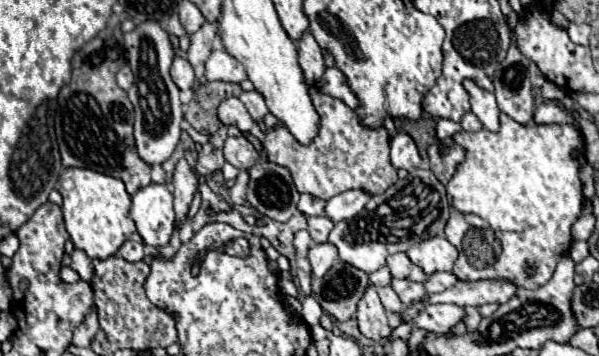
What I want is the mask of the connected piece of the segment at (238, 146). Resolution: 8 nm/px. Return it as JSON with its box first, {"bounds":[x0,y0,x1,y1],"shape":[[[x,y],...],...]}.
{"bounds":[223,135,259,169],"shape":[[[243,135],[241,137],[227,137],[225,147],[223,147],[223,155],[225,155],[225,161],[237,169],[251,169],[259,159],[259,153]]]}

